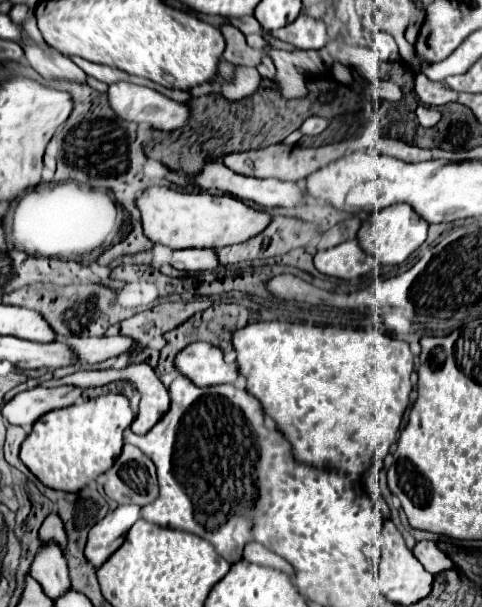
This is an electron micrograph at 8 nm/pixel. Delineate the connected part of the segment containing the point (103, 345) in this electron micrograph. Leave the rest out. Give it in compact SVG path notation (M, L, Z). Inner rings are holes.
M116 335L116 337L64 337L76 353L80 363L100 363L110 357L118 357L124 353L138 353L138 347L130 337Z

